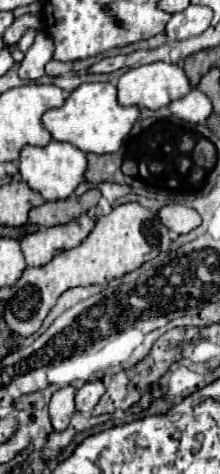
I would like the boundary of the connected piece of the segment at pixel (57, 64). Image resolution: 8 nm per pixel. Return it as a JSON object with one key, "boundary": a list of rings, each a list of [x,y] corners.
{"boundary":[[[50,61],[48,65],[46,65],[46,73],[50,75],[50,77],[56,77],[56,75],[62,75],[62,73],[66,73],[66,71],[70,71],[72,69],[72,63],[64,63],[64,61]]]}

